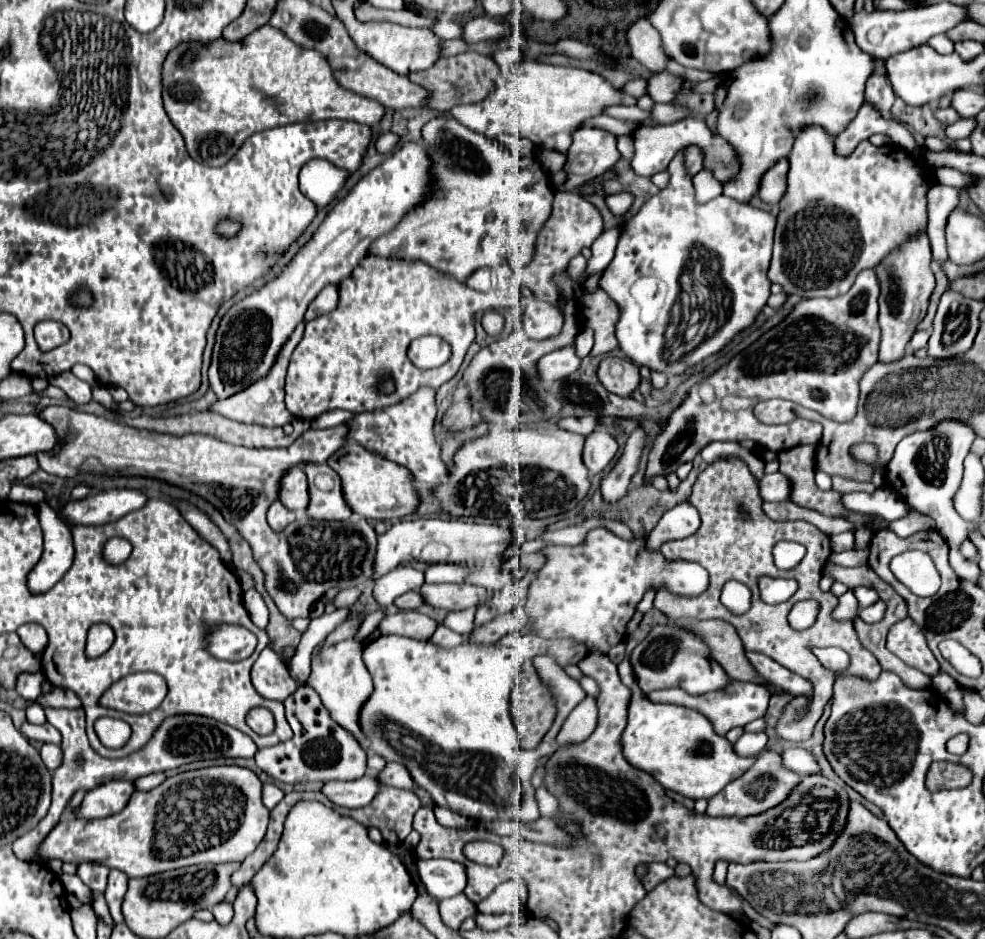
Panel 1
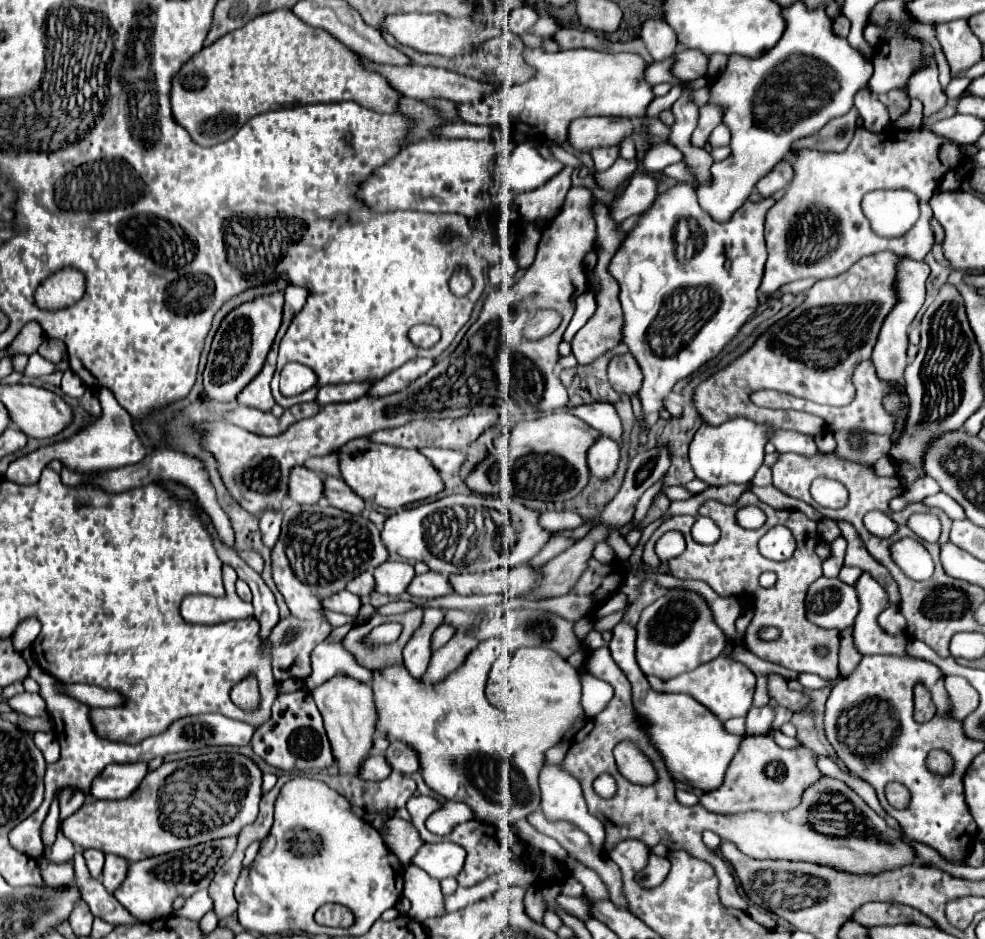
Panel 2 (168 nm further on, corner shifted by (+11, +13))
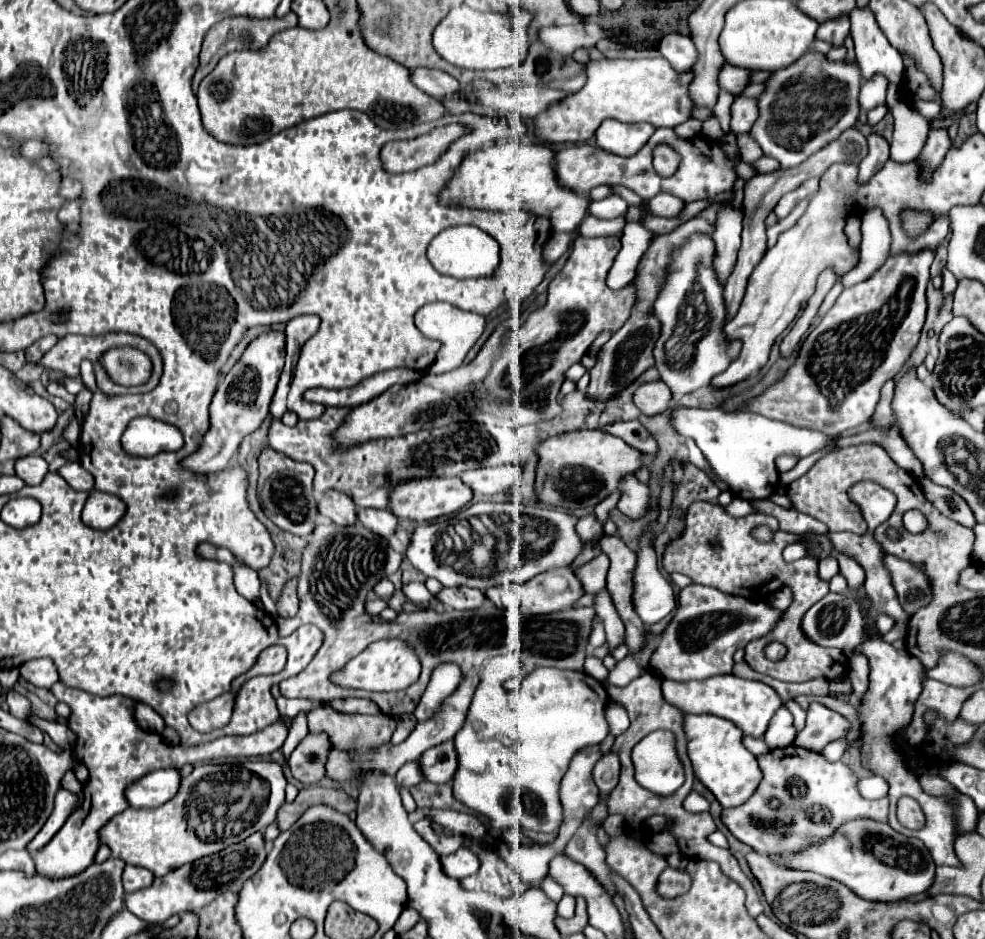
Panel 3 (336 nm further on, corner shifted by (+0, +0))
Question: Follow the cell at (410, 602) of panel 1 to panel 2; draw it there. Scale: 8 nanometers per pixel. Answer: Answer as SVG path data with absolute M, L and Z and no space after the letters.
M427 572L421 576L415 576L411 584L407 586L407 592L411 596L421 596L421 598L439 598L451 592L451 586L447 582L447 576Z

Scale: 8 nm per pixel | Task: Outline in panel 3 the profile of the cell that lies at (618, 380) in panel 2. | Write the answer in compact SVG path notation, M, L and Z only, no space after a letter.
M652 381L642 385L634 393L634 405L648 417L664 413L670 407L672 393L664 381Z

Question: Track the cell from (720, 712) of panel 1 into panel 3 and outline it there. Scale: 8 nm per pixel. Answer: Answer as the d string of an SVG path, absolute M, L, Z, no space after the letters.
M718 675L718 677L708 677L702 681L664 679L662 693L666 701L670 701L676 707L682 707L686 713L718 715L738 725L744 731L744 735L750 735L750 737L764 737L772 715L776 713L778 707L782 707L782 699L772 687L758 683L758 681L740 679L736 675Z

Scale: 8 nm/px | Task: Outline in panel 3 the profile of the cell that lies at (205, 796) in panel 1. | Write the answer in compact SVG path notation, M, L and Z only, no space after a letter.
M242 761L224 765L200 765L188 777L182 779L180 791L168 803L156 809L126 809L104 825L100 831L102 843L110 845L112 855L138 867L150 869L156 877L162 877L186 863L202 859L210 853L218 853L232 843L244 841L256 831L264 831L274 819L276 811L284 803L286 777L282 765L276 761Z

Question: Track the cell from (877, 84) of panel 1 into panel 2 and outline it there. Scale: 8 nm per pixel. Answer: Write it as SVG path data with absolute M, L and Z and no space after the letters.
M869 86L861 88L855 94L855 108L859 110L859 116L863 118L863 126L867 130L881 132L891 124L887 108L877 100L877 96L869 90Z

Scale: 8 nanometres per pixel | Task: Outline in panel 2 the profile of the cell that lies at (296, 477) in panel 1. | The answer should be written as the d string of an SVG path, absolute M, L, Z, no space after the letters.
M305 466L291 468L289 498L299 504L315 504L323 498L323 482L319 474Z

